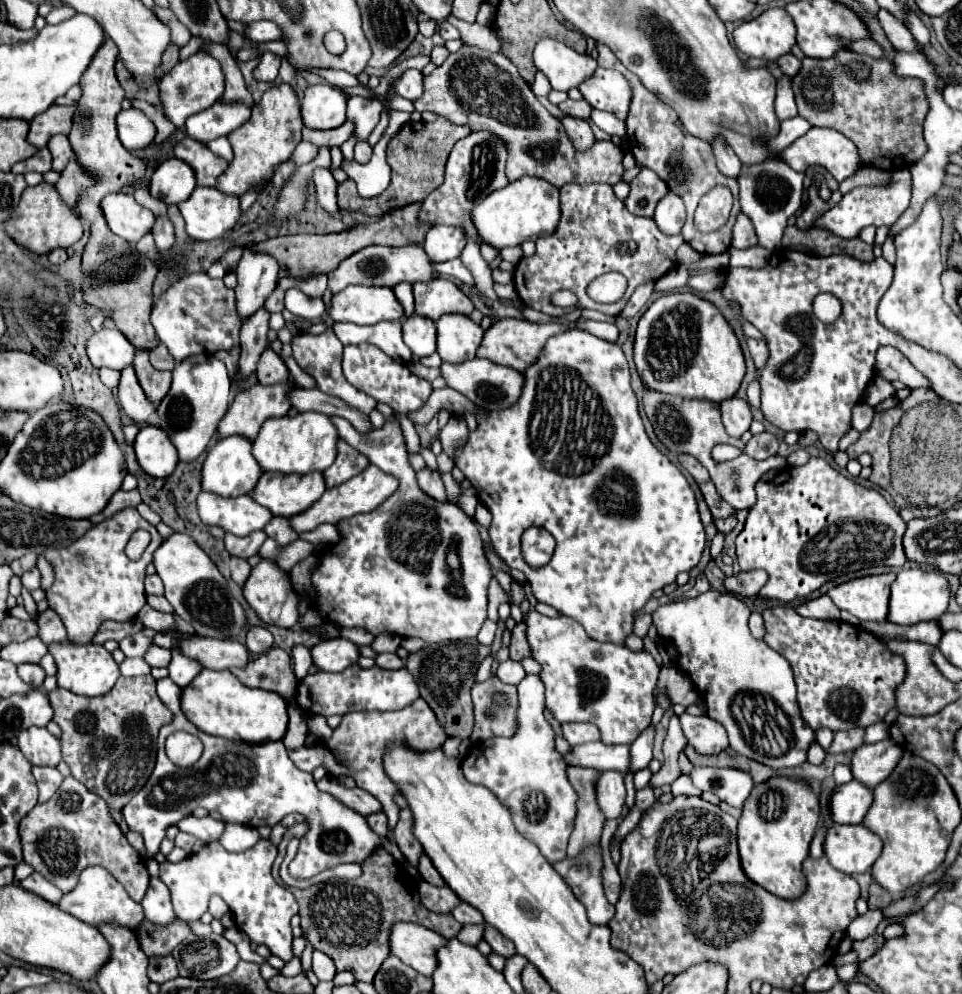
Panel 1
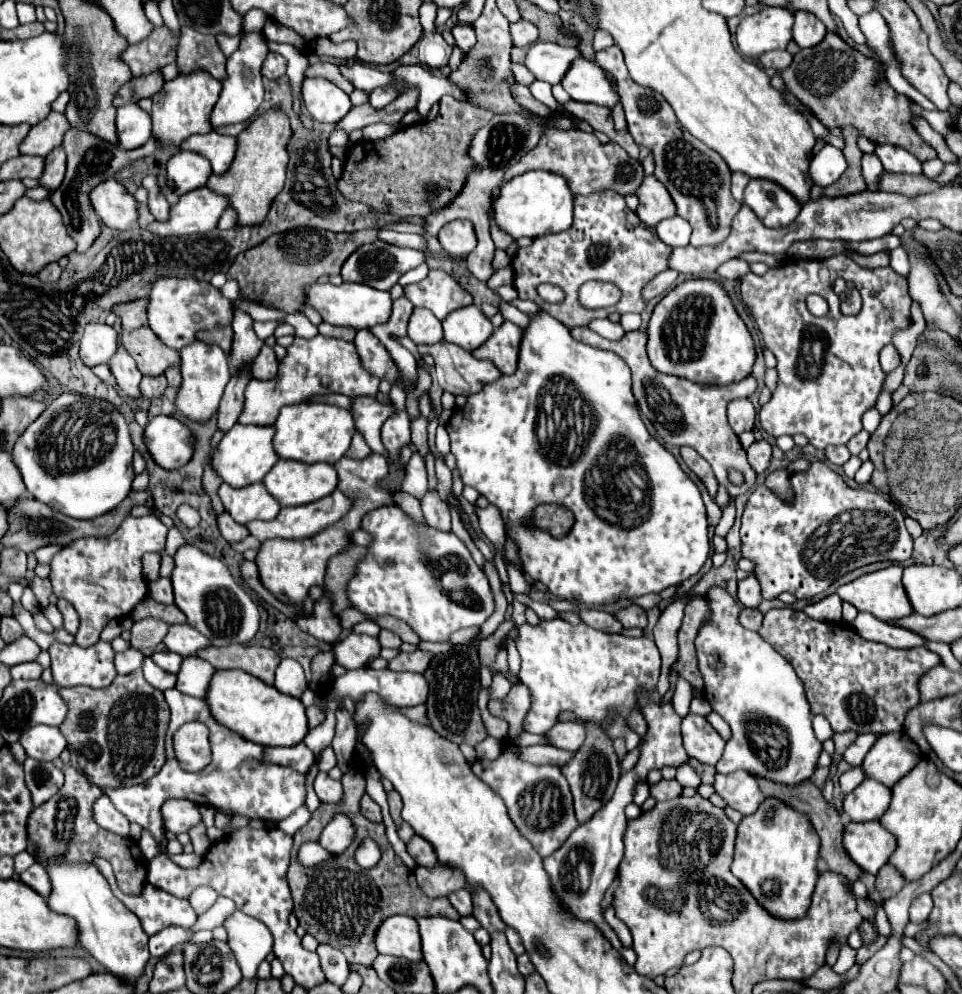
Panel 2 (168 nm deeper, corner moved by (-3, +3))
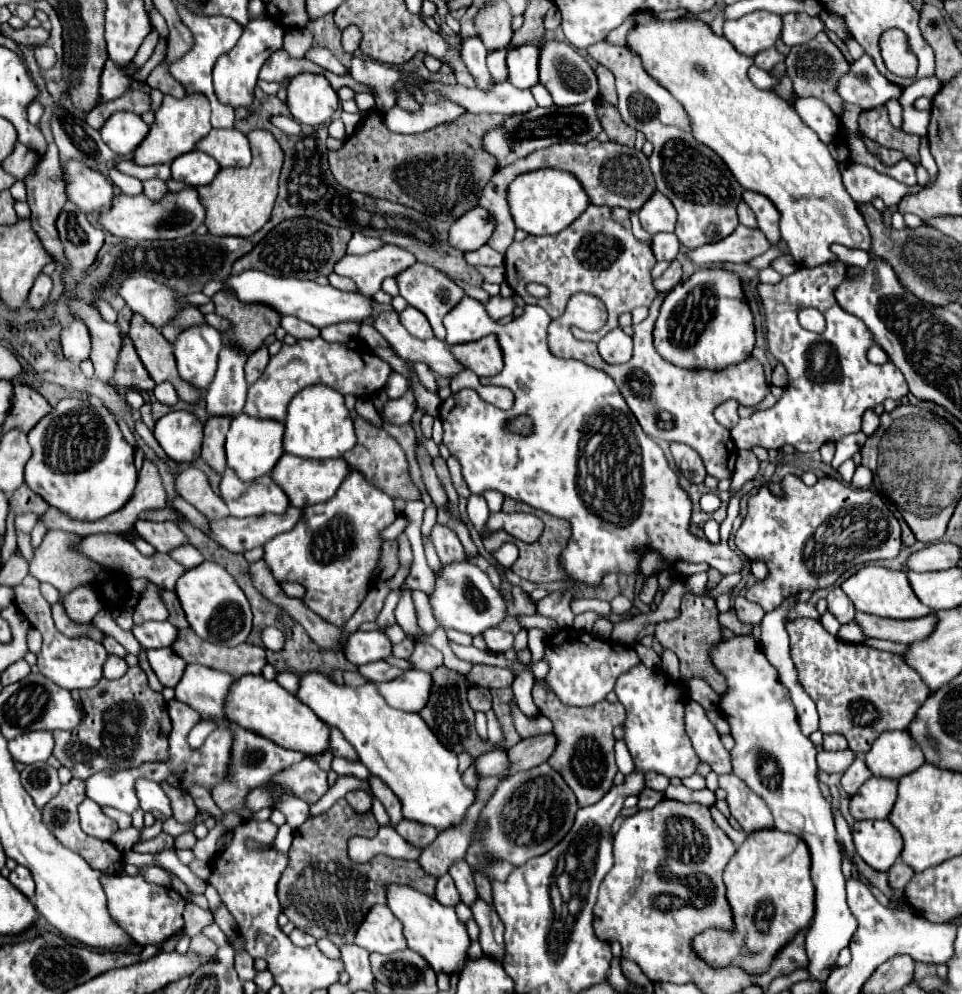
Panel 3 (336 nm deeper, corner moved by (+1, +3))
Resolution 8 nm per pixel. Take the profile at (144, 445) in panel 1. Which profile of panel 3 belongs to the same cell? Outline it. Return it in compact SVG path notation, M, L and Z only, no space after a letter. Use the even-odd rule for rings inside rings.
M170 411L156 421L154 437L172 461L192 463L200 457L202 429L204 425L194 413Z

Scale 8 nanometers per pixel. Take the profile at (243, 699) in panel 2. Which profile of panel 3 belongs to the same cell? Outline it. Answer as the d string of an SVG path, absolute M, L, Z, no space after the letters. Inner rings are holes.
M244 675L232 685L232 691L226 699L226 715L228 715L228 719L236 721L244 729L250 729L258 735L264 735L284 749L294 749L294 751L300 751L304 755L322 755L322 753L330 751L330 729L328 729L328 725L322 719L318 719L304 703L300 703L292 693L284 691L276 681L268 681L262 675Z

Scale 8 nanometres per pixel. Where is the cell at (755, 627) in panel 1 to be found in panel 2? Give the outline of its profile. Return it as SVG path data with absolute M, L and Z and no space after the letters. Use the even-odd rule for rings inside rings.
M744 609L740 613L740 623L750 631L760 631L764 615L758 609Z

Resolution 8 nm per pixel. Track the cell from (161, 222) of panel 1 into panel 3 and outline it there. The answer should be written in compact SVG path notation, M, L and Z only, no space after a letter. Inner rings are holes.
M162 179L144 181L144 195L150 197L152 201L160 201L166 195L166 191L168 191L168 187L166 187L166 181L162 181Z

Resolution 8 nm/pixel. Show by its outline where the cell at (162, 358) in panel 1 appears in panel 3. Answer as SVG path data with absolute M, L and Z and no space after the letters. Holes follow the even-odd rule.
M160 383L160 385L154 387L152 393L154 393L154 397L156 397L160 403L164 403L164 405L174 405L174 403L178 401L178 395L176 395L172 383Z

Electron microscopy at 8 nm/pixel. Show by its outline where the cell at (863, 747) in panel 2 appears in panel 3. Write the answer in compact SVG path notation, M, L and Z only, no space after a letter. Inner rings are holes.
M850 749L840 751L840 753L820 751L816 755L816 761L818 761L818 769L822 769L826 773L844 773L848 769L848 765L854 761L854 755Z

